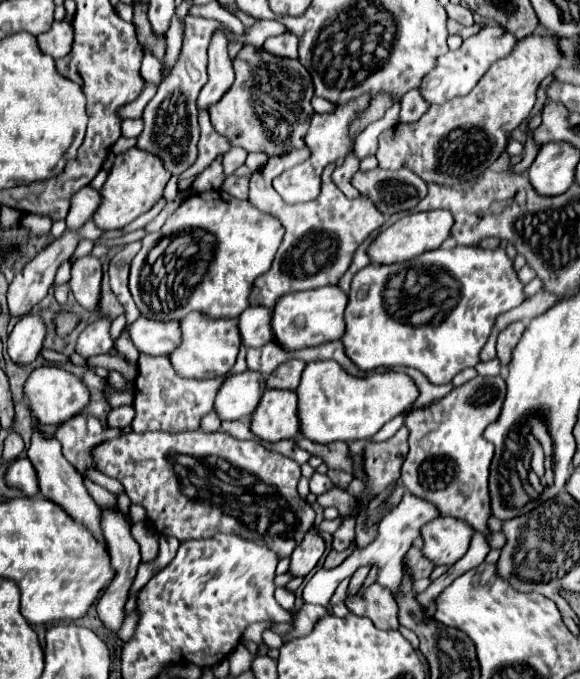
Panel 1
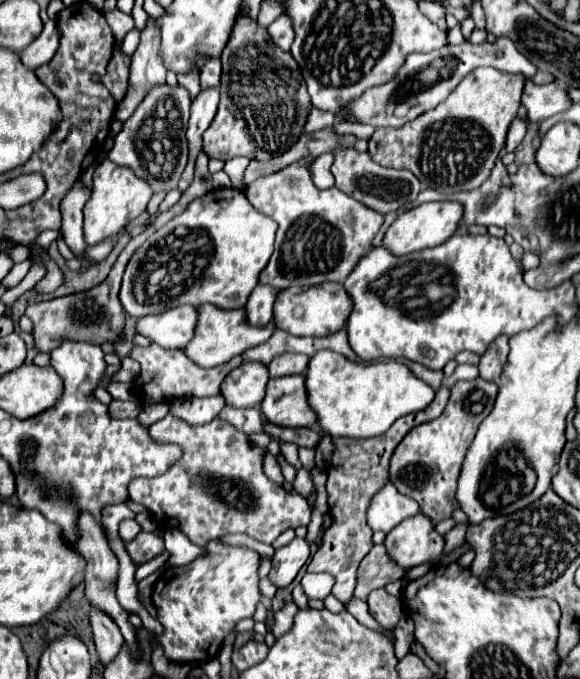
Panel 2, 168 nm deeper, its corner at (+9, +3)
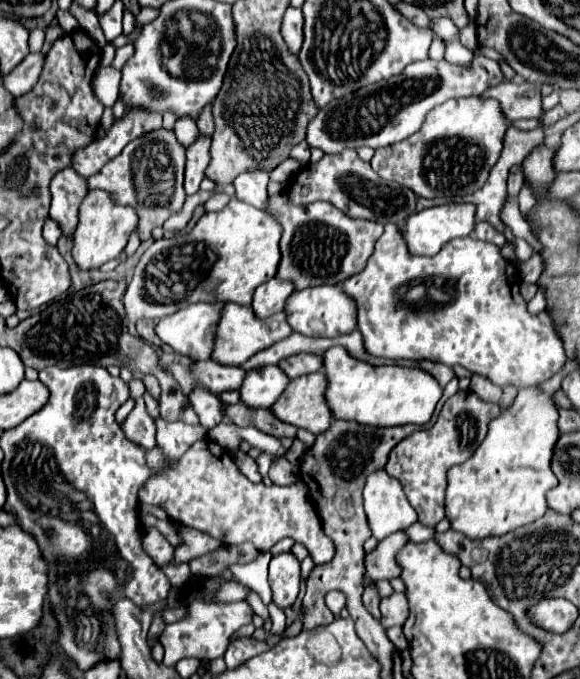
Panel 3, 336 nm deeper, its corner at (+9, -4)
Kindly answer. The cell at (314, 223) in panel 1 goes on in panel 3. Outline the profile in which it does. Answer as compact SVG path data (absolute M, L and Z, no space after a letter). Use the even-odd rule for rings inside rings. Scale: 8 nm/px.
M275 194L275 196L269 196L265 212L283 226L281 262L279 262L275 278L291 282L295 290L305 290L309 286L321 286L321 284L343 284L347 278L359 274L365 268L377 238L383 234L383 224L371 222L371 220L349 218L339 208L335 208L331 202L293 204L287 194Z

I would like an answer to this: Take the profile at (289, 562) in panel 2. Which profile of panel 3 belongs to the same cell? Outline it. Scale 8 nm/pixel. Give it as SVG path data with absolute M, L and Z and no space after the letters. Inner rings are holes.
M283 552L271 558L269 564L269 584L273 590L273 602L279 608L287 608L295 602L299 594L301 570L299 560L293 552Z

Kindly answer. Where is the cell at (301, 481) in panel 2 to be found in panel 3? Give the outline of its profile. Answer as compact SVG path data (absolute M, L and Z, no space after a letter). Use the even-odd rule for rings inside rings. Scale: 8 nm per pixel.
M277 458L271 472L269 472L269 478L277 486L291 486L293 482L299 480L299 466L287 462L285 458Z

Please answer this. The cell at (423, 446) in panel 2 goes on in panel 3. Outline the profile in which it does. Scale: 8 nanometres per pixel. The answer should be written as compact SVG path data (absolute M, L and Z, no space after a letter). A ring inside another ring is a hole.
M461 390L445 402L437 422L431 428L413 432L407 436L407 440L401 440L391 450L385 470L389 476L401 482L403 492L419 514L419 522L423 526L435 526L445 518L445 488L449 468L465 462L475 452L487 434L487 424L499 416L499 412L499 404L485 402L471 390Z

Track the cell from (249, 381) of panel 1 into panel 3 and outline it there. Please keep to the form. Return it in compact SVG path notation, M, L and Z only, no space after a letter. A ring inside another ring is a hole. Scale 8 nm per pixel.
M279 366L253 368L245 374L239 388L241 402L249 408L271 408L287 384L289 380Z

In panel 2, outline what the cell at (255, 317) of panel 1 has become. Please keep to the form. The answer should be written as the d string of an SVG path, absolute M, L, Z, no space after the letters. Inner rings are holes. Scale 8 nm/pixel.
M259 283L247 303L247 321L251 325L267 325L273 317L273 303L277 299L277 289L271 289L269 285Z

